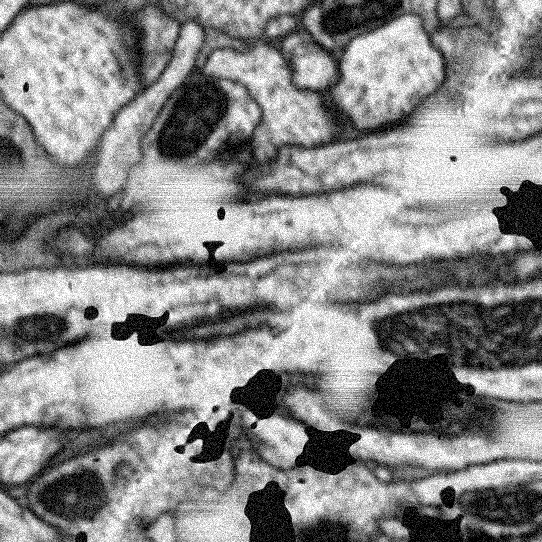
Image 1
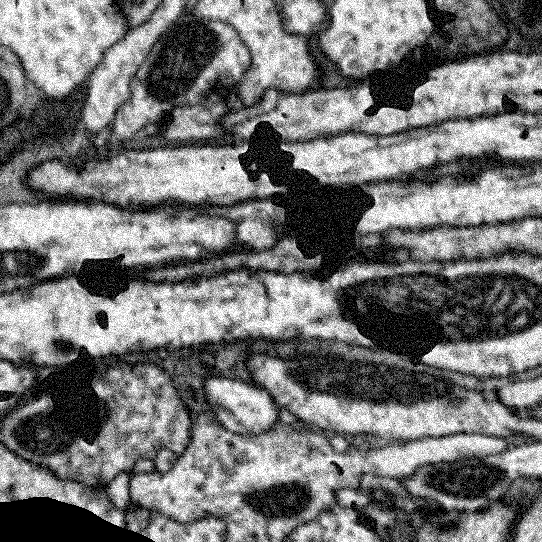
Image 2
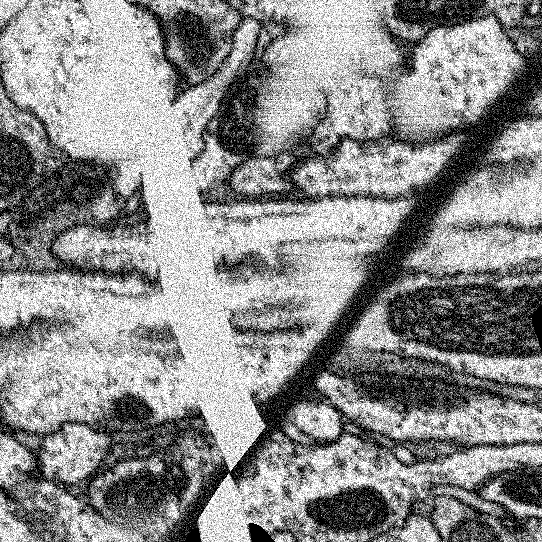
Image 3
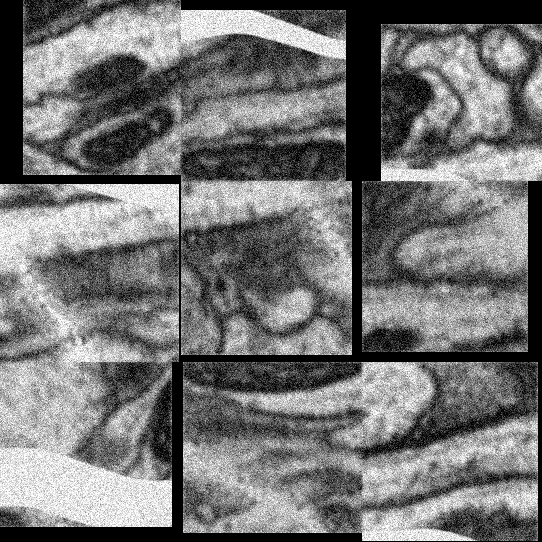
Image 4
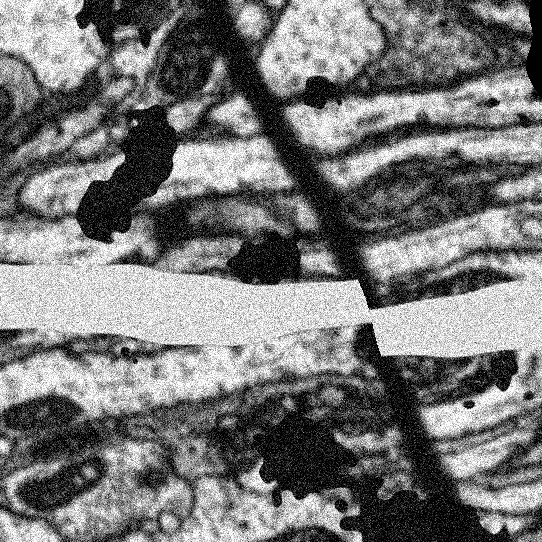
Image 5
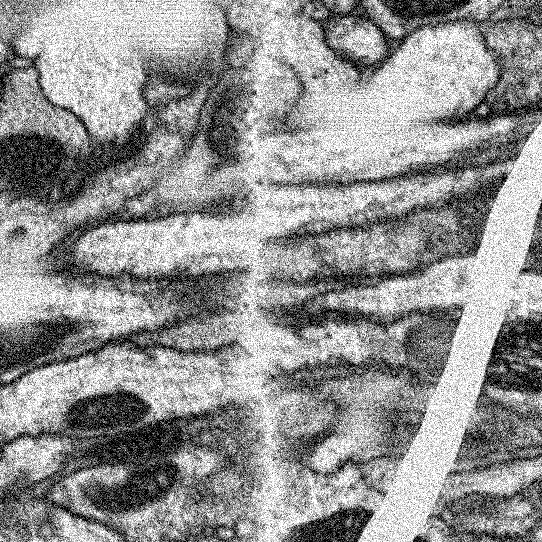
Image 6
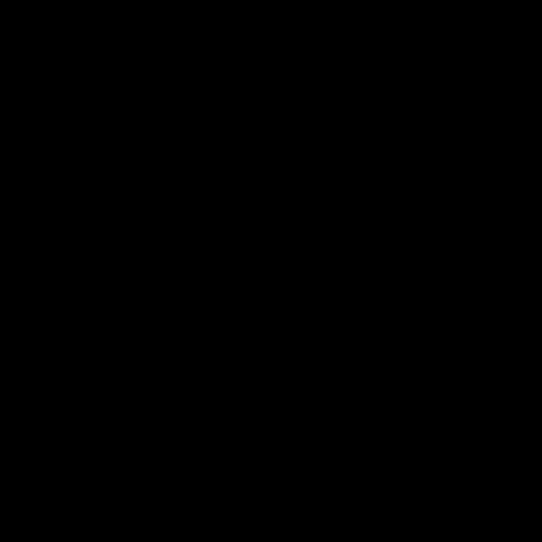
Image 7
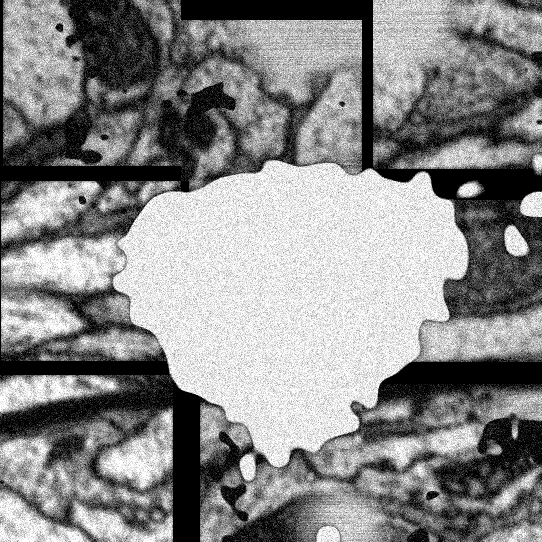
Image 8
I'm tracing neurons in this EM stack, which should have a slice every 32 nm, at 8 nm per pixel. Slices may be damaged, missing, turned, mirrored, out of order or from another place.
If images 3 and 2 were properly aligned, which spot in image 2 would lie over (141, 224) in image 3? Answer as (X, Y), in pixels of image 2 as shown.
(112, 156)

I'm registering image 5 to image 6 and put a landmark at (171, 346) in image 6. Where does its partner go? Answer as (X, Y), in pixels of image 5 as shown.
(106, 353)

